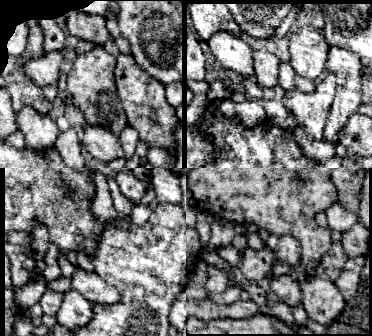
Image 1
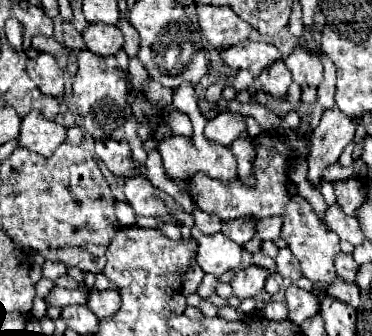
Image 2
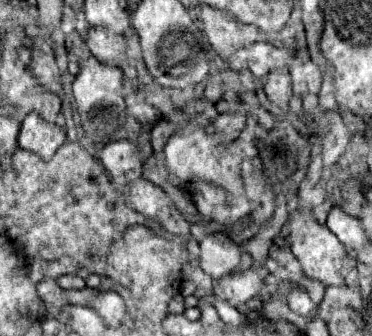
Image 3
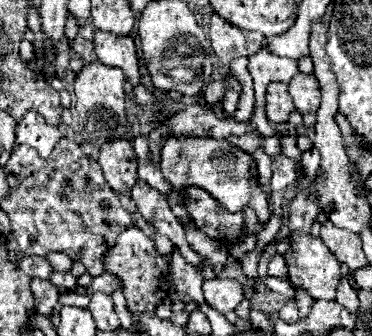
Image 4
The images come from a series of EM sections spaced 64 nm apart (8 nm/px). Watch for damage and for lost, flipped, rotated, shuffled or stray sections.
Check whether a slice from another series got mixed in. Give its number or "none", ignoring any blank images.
none

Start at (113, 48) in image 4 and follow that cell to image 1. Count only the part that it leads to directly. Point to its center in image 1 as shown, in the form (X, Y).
(90, 28)

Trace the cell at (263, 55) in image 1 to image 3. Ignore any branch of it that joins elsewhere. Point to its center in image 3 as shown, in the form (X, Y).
(278, 87)

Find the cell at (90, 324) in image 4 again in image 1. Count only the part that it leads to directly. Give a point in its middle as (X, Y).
(75, 310)

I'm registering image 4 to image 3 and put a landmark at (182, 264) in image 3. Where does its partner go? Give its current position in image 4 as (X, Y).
(173, 267)

